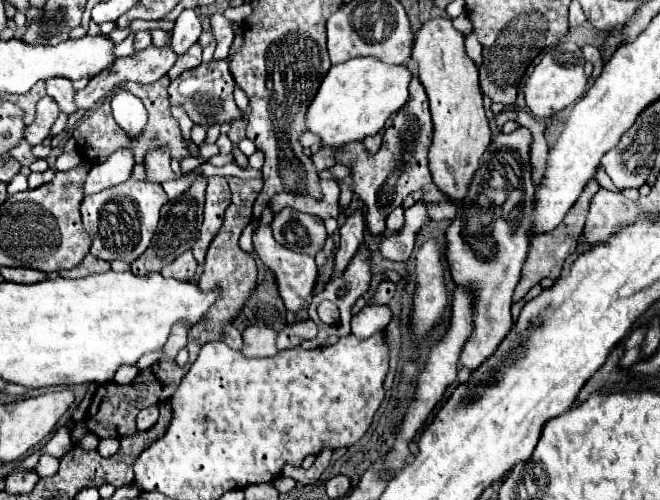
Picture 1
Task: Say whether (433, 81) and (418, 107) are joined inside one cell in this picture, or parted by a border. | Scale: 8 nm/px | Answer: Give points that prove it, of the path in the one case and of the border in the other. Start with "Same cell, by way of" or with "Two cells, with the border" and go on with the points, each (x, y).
Two cells, with the border (418, 75), (428, 95), (430, 112), (434, 123), (433, 144), (430, 146), (429, 151), (429, 167), (430, 172), (432, 172), (433, 183)

